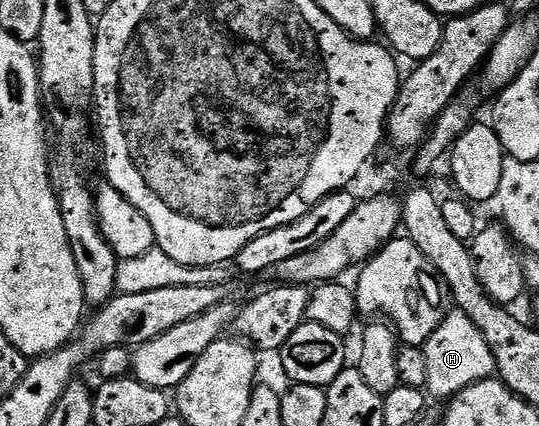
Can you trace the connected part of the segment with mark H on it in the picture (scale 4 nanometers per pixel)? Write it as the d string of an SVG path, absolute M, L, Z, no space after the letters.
M448 311L422 349L429 370L425 389L428 397L436 396L437 399L447 402L469 386L492 379L496 375L495 359L489 350L489 342L485 342L481 330L473 326L473 322L464 312Z

